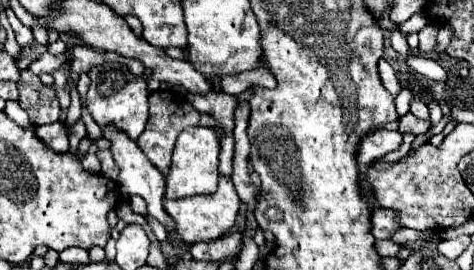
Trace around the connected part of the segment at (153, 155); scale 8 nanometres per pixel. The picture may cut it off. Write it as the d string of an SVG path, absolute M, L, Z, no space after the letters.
M153 93L149 97L149 121L147 121L147 127L143 131L143 135L137 139L137 145L141 147L141 151L147 155L147 159L157 167L161 169L163 173L169 171L169 165L171 165L171 151L173 151L173 145L175 145L175 139L177 135L189 127L189 125L205 125L205 127L213 127L217 137L221 139L223 137L223 129L219 127L219 123L211 117L211 115L205 115L205 113L199 113L187 99L183 97L173 97L169 93Z

